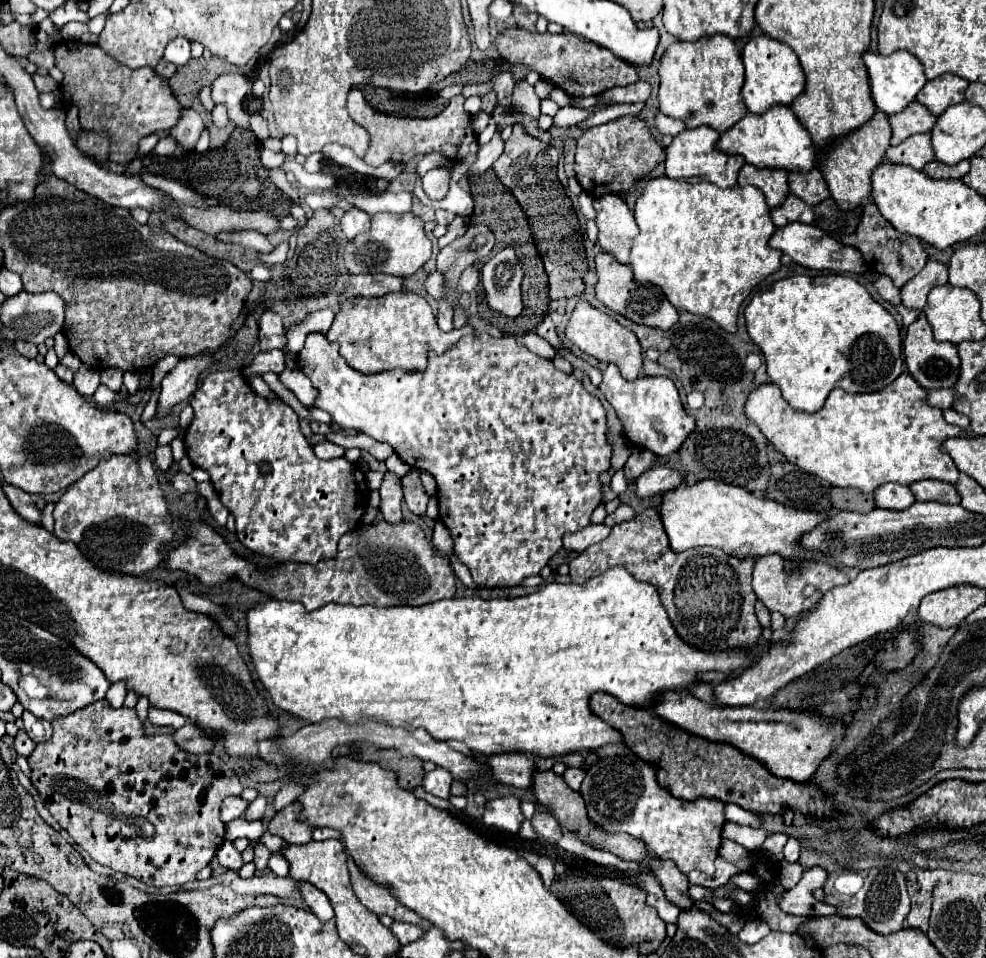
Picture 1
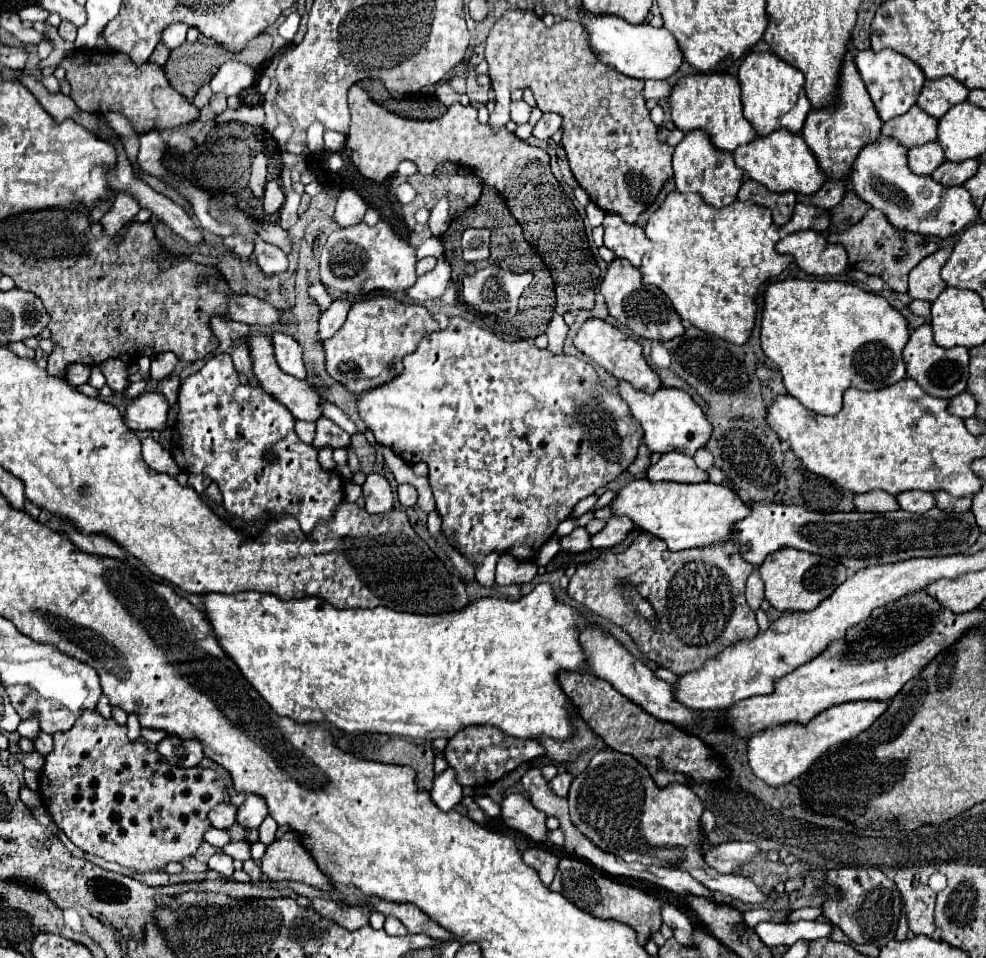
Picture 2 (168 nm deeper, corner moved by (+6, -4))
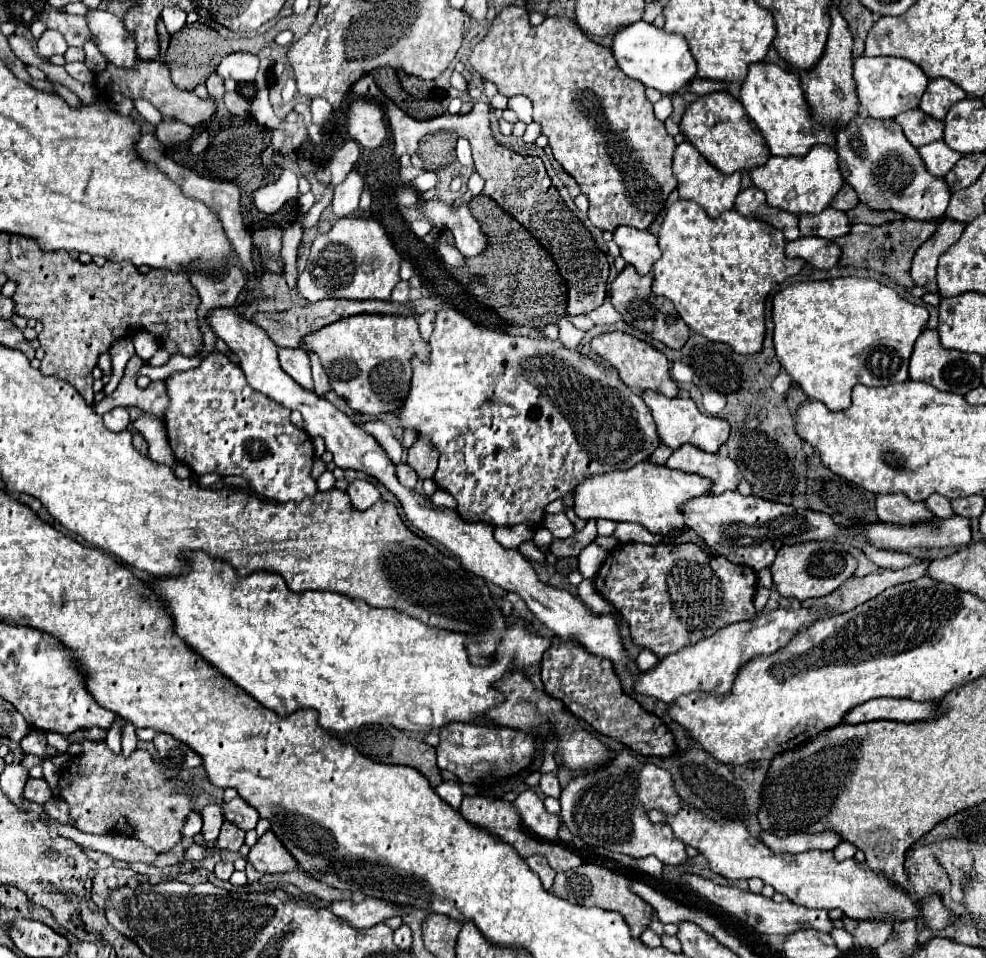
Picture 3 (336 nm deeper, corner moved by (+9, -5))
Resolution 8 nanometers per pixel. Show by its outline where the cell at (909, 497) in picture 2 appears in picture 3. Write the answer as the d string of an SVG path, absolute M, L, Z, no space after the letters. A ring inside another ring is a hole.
M931 495L927 501L925 501L925 505L937 515L937 517L941 517L941 519L949 519L949 517L953 517L955 515L955 511L953 511L953 507L951 507L951 501L947 499L947 497L943 497L943 495Z

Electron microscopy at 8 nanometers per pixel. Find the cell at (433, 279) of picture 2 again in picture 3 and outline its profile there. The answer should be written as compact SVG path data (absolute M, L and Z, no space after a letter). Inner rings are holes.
M401 281L393 287L393 295L391 295L393 301L397 303L409 303L409 283L407 281Z

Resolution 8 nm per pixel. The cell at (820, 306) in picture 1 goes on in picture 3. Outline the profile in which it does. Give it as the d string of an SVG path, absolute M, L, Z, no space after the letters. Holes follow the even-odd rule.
M839 277L829 281L795 283L773 297L775 349L783 369L807 393L807 397L825 403L831 411L843 411L851 405L851 389L857 383L883 387L909 379L909 359L915 339L929 321L929 311L899 297L891 287L865 277Z

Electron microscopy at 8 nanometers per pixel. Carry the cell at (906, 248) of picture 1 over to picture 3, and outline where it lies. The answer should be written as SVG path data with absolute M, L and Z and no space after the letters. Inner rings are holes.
M893 221L887 225L851 225L851 231L839 239L835 239L835 243L841 247L843 255L841 255L841 265L849 265L849 267L863 267L863 269L873 269L879 273L889 275L895 283L913 289L915 283L909 275L911 271L911 261L915 251L935 233L937 223L933 221Z

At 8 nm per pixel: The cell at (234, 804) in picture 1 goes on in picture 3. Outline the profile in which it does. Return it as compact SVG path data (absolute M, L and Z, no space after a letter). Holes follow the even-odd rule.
M207 805L201 809L201 817L203 817L201 837L205 839L205 843L213 843L219 837L223 825L223 811L219 805Z

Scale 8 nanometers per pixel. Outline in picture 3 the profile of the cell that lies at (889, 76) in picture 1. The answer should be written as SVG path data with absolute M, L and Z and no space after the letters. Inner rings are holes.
M857 57L853 69L859 103L875 119L893 119L907 109L919 107L929 83L923 69L903 57Z

